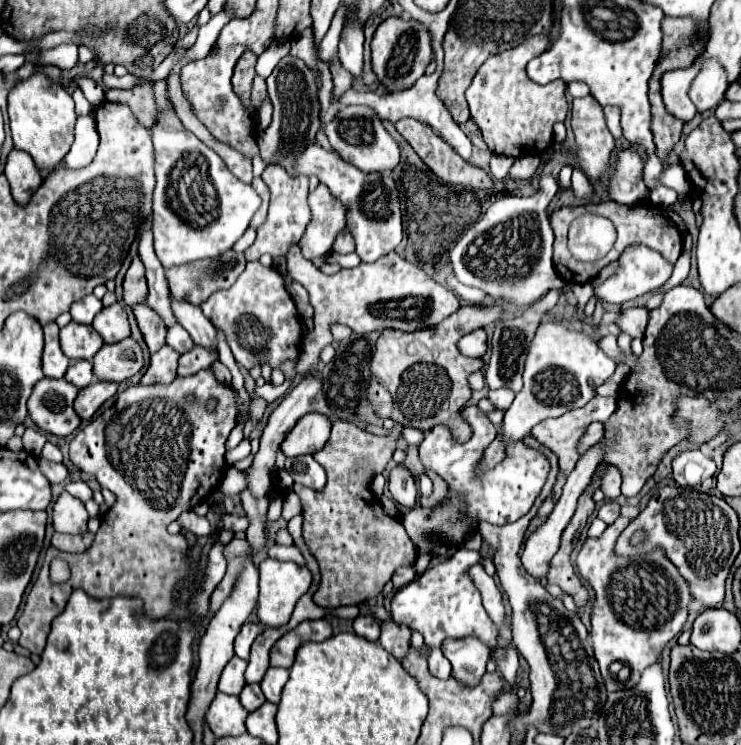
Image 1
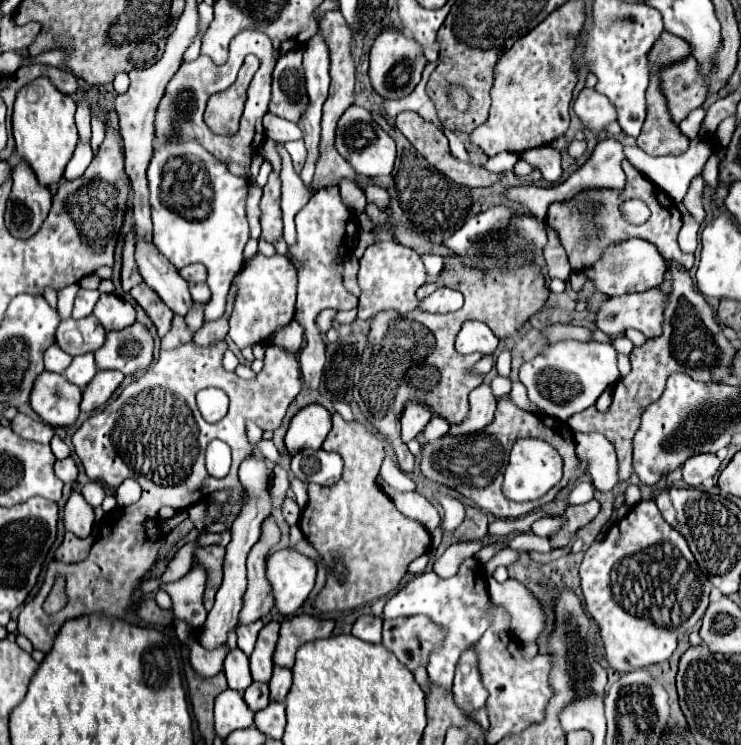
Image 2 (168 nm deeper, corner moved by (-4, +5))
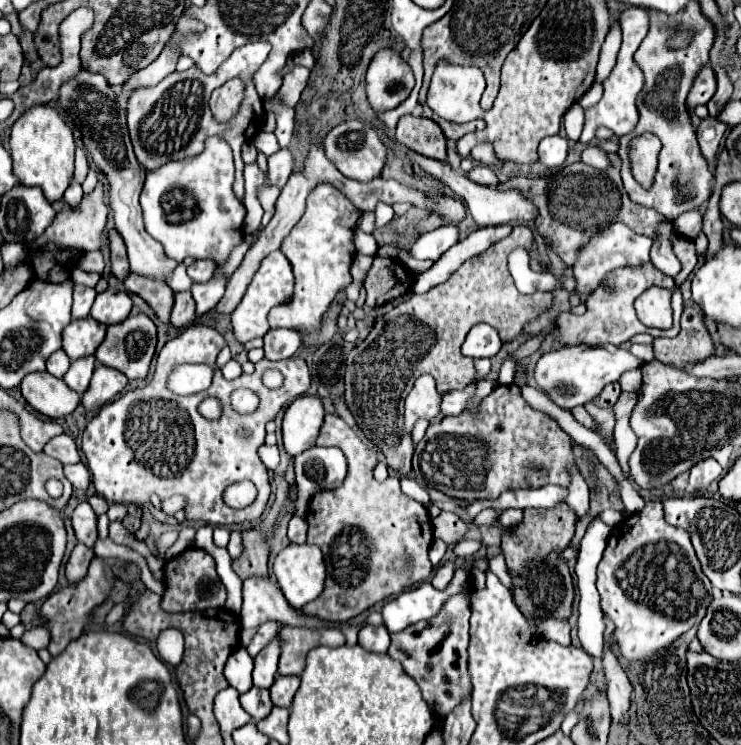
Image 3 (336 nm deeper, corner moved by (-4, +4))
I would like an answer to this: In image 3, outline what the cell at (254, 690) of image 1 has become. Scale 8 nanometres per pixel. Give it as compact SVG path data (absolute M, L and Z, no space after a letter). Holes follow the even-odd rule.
M253 686L249 692L241 694L241 706L245 708L245 712L251 714L251 718L255 722L263 720L271 712L271 708L273 708L273 704L269 700L269 690Z

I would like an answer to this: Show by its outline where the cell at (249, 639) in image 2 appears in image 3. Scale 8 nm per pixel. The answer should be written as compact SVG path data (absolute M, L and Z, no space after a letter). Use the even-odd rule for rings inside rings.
M265 622L265 624L261 624L261 626L257 628L257 632L255 632L255 636L251 638L251 642L247 644L247 652L251 654L251 658L257 656L257 652L259 652L277 632L279 632L279 624L277 624L277 622Z

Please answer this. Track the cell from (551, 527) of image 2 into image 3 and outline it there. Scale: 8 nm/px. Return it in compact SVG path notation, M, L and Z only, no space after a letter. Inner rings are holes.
M505 510L503 514L501 514L501 524L507 528L507 526L511 526L511 528L515 528L515 526L519 526L519 522L523 520L523 510Z

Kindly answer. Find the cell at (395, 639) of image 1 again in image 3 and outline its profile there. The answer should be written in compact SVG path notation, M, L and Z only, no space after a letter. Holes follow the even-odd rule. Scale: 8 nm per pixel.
M453 596L445 602L441 612L429 620L415 622L407 630L391 634L389 656L399 660L405 672L419 684L435 716L449 714L463 696L471 690L467 672L467 644L469 644L469 602L465 596Z

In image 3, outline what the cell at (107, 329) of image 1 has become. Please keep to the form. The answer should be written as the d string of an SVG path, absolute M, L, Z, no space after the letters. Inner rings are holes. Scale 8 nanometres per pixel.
M107 288L105 292L97 294L95 304L91 308L91 316L103 324L119 324L123 322L133 308L131 298L123 290Z

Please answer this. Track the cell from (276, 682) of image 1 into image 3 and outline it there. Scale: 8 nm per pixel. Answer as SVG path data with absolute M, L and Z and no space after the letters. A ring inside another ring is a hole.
M277 676L277 680L273 682L273 686L269 688L271 692L271 702L275 706L283 706L289 708L291 700L299 688L299 676Z

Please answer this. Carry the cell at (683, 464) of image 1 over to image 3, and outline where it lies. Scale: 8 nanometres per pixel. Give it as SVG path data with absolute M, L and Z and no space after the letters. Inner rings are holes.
M707 458L697 462L691 470L689 470L689 486L691 488L707 488L715 478L721 476L721 466L715 458Z

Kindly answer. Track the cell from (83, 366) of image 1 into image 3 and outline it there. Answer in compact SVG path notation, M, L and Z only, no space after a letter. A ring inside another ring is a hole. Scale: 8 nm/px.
M94 355L83 357L81 360L75 360L75 362L71 362L71 368L63 376L63 380L67 382L67 386L71 390L75 390L77 394L83 394L87 390L87 386L89 386L93 368L95 368Z

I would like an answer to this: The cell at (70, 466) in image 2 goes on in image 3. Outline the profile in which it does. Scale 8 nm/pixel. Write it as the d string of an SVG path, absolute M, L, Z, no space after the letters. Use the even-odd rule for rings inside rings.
M81 462L65 464L63 472L65 472L65 478L73 484L73 488L87 490L87 486L89 486L89 470L87 470L85 464L81 464Z

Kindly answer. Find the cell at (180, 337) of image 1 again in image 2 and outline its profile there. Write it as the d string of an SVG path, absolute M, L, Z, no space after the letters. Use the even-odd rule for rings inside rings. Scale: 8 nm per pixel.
M193 301L191 303L191 309L185 315L185 321L187 321L187 327L191 329L191 333L195 333L203 325L203 307L205 307L203 303Z

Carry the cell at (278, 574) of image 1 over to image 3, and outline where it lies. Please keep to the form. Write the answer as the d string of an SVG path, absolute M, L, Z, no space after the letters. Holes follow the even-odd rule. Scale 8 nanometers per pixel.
M289 544L277 554L273 572L287 602L295 610L315 600L323 590L325 562L317 546Z

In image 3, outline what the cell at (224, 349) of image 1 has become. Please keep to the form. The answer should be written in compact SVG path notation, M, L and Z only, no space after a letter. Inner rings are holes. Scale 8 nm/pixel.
M215 138L209 140L209 154L199 154L193 158L183 158L183 160L173 160L157 170L147 172L147 180L141 192L141 208L143 208L143 218L145 218L145 228L147 232L159 240L165 248L165 254L177 262L183 262L185 258L207 258L215 262L215 278L219 278L219 270L227 264L227 258L231 256L231 250L243 242L243 218L245 218L245 206L241 200L237 200L233 192L233 156L231 148L225 144L225 140Z

